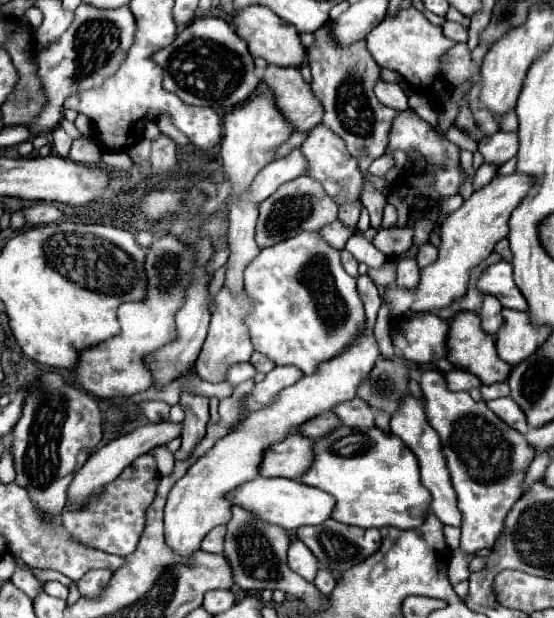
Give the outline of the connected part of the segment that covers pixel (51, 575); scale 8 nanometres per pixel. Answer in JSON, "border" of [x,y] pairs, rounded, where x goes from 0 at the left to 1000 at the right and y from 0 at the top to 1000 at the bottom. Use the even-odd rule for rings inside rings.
{"border":[[[47,916],[61,932],[65,932],[72,940],[85,942],[85,940],[106,940],[110,943],[121,945],[121,948],[130,943],[130,939],[125,937],[121,932],[116,932],[112,927],[97,922],[74,922],[69,919],[56,919]]]}

